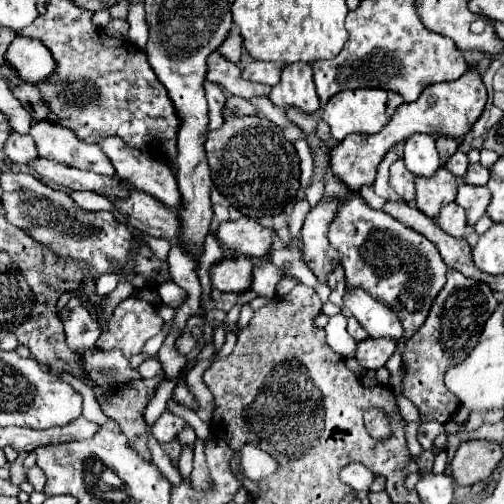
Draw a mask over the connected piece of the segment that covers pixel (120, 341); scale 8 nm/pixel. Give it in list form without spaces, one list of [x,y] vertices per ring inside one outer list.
[[[130,296],[118,304],[114,316],[108,322],[108,330],[102,332],[96,346],[102,352],[120,348],[126,358],[132,358],[142,350],[142,344],[148,338],[162,330],[162,326],[164,320],[150,302]]]

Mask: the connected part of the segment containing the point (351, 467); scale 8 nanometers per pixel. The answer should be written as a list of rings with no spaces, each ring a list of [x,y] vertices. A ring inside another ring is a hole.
[[[348,464],[340,472],[340,480],[342,484],[350,486],[354,492],[368,492],[374,480],[374,474],[364,464]]]

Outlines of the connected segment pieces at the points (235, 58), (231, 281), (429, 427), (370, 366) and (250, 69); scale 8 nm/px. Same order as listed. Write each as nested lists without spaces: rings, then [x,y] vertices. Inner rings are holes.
[[[234,28],[234,32],[230,32],[230,36],[226,36],[226,40],[222,42],[222,48],[218,48],[218,52],[234,64],[240,62],[242,50],[244,50],[244,44],[242,44],[242,36],[240,36],[238,28]]]
[[[228,256],[210,266],[212,286],[220,292],[244,292],[252,282],[252,262],[246,256]]]
[[[435,420],[420,425],[417,438],[418,442],[424,446],[424,450],[430,450],[430,448],[434,446],[434,438],[436,438],[438,434],[442,434],[442,430],[444,430],[442,424]]]
[[[366,338],[356,346],[356,360],[366,370],[378,370],[394,354],[396,340],[392,338]]]
[[[254,60],[242,70],[242,76],[244,76],[244,80],[250,80],[250,82],[260,82],[260,84],[274,86],[280,80],[280,66],[274,64],[274,62]]]

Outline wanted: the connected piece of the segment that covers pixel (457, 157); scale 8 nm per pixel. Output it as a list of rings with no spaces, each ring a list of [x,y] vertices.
[[[456,152],[454,156],[450,156],[450,160],[444,164],[456,178],[462,178],[466,174],[466,168],[468,168],[468,156],[464,152]]]

